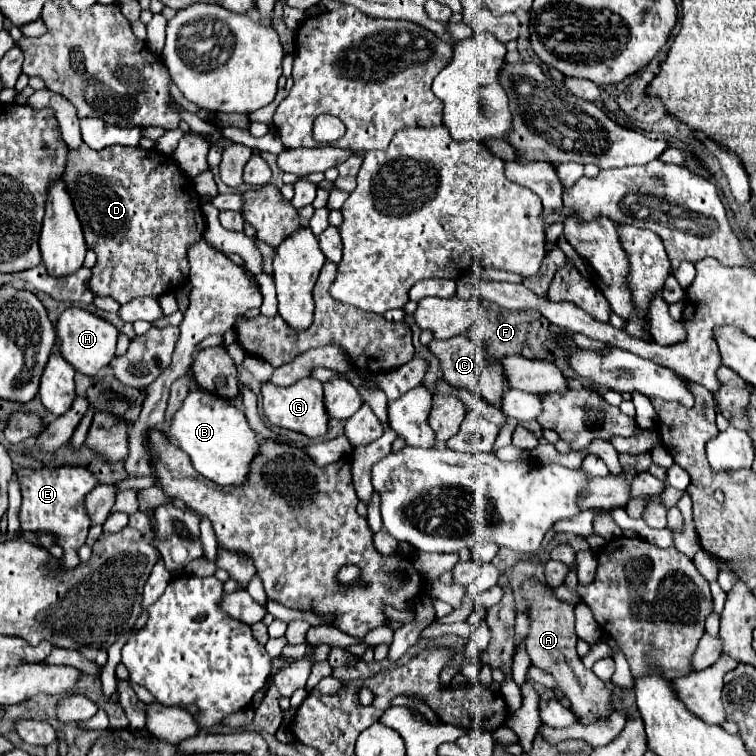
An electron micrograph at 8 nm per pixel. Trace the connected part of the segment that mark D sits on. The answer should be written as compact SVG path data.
M82 143L78 149L68 151L62 181L66 183L76 215L82 223L86 245L98 257L90 279L90 289L96 295L108 295L122 305L142 295L172 293L188 281L186 247L190 247L194 239L202 237L206 225L200 209L200 195L196 189L192 189L190 179L178 167L172 155L164 155L162 161L160 153L140 147L114 145L96 151Z

